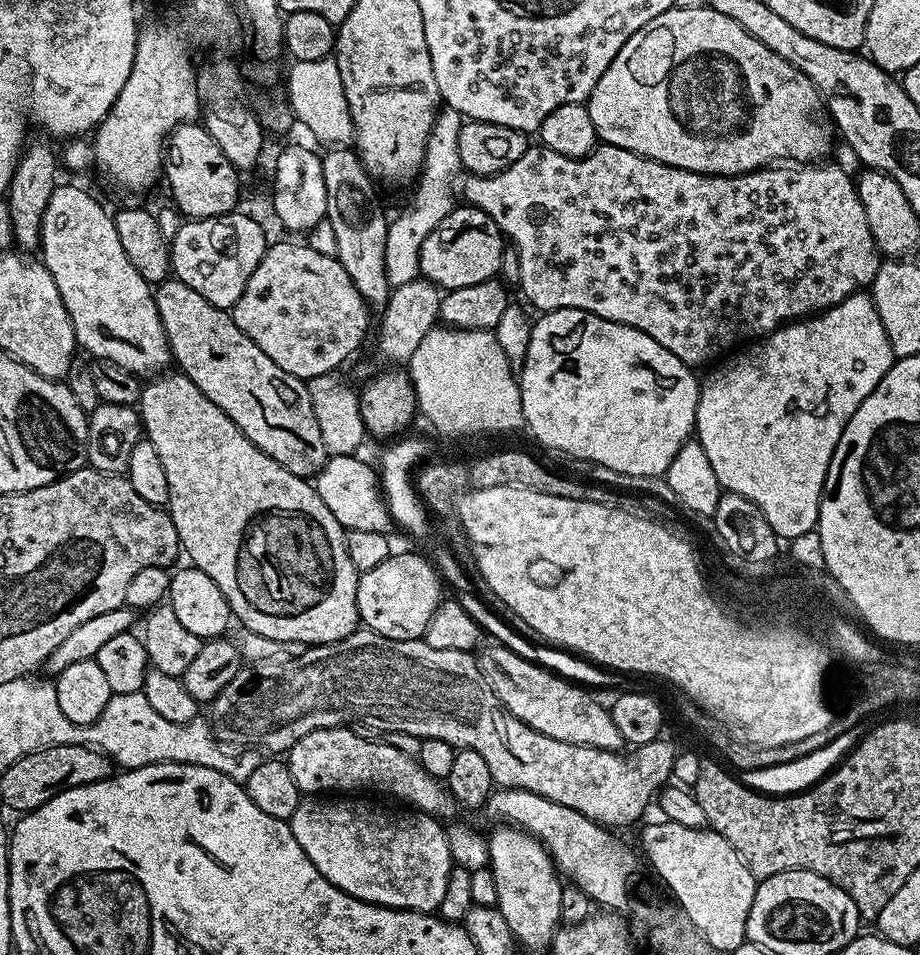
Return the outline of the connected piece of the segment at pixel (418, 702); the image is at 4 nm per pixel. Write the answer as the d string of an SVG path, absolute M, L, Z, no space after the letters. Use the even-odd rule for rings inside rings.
M367 630L354 631L333 644L309 647L302 657L245 663L211 701L210 708L210 723L217 740L229 745L240 744L232 746L263 750L268 754L287 753L294 742L298 742L298 738L306 738L310 730L348 726L359 716L380 715L381 722L385 724L383 727L389 732L442 738L442 742L450 742L457 750L469 748L482 754L490 769L493 785L542 794L542 798L570 806L570 810L578 810L578 814L605 826L634 823L647 810L648 803L651 800L653 803L658 789L669 783L678 753L664 738L637 751L640 753L633 760L623 760L620 754L607 748L591 748L558 742L558 738L546 738L546 734L538 734L538 730L504 711L503 704L484 680L477 657L472 652L434 650L434 646L427 644L423 638L391 640Z

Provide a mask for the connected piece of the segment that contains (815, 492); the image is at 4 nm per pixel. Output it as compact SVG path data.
M859 291L811 318L801 318L784 325L783 328L775 328L767 336L749 343L747 347L737 351L728 359L723 361L725 364L721 368L713 370L712 377L708 381L705 379L700 385L694 429L695 439L699 440L702 450L706 450L706 458L710 458L710 466L714 466L714 474L718 478L721 489L724 492L742 494L750 502L757 504L763 523L767 527L769 524L778 535L785 536L785 541L791 542L800 534L805 534L806 531L817 527L820 519L820 495L826 482L830 458L834 458L834 450L838 446L838 438L842 438L842 430L846 430L846 422L854 418L854 410L862 406L864 399L878 386L878 382L882 382L882 378L892 368L894 363L892 347L886 338L886 330L878 318L878 310L874 306L871 295Z

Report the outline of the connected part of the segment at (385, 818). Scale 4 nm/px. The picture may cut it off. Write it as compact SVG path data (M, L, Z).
M304 798L301 799L298 810L294 810L291 818L292 833L294 838L298 838L298 846L302 846L302 850L306 850L306 858L310 858L310 862L314 862L314 866L318 866L320 873L331 882L338 890L342 890L346 894L350 894L354 898L358 898L362 902L370 902L371 904L381 904L387 908L408 908L411 912L431 912L435 913L439 909L442 897L446 895L446 882L452 869L452 855L450 854L450 846L448 845L448 834L445 825L436 821L435 815L418 812L415 810L400 810L404 812L387 812L384 808L371 808L368 804L363 804L360 798Z

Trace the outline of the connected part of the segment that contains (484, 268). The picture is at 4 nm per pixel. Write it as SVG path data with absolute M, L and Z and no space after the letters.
M457 206L422 242L420 276L444 290L486 282L499 273L505 247L506 237L490 214L480 208Z

